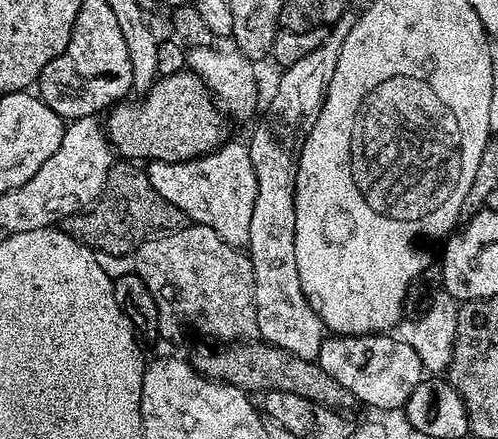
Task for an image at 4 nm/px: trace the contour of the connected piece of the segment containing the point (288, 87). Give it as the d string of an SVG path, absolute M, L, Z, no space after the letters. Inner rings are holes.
M327 44L314 54L304 56L304 60L296 60L296 64L285 67L279 76L279 87L272 102L261 111L262 119L248 139L252 168L256 172L256 208L252 208L252 228L248 243L248 257L252 264L254 283L256 284L256 324L258 338L272 344L276 348L284 348L284 352L292 352L292 356L317 359L320 344L324 337L322 321L304 296L304 288L300 288L300 272L296 272L296 204L294 203L294 185L298 171L298 157L302 151L308 132L318 119L322 100L326 97L326 86L330 83L330 71L336 57L333 45Z

